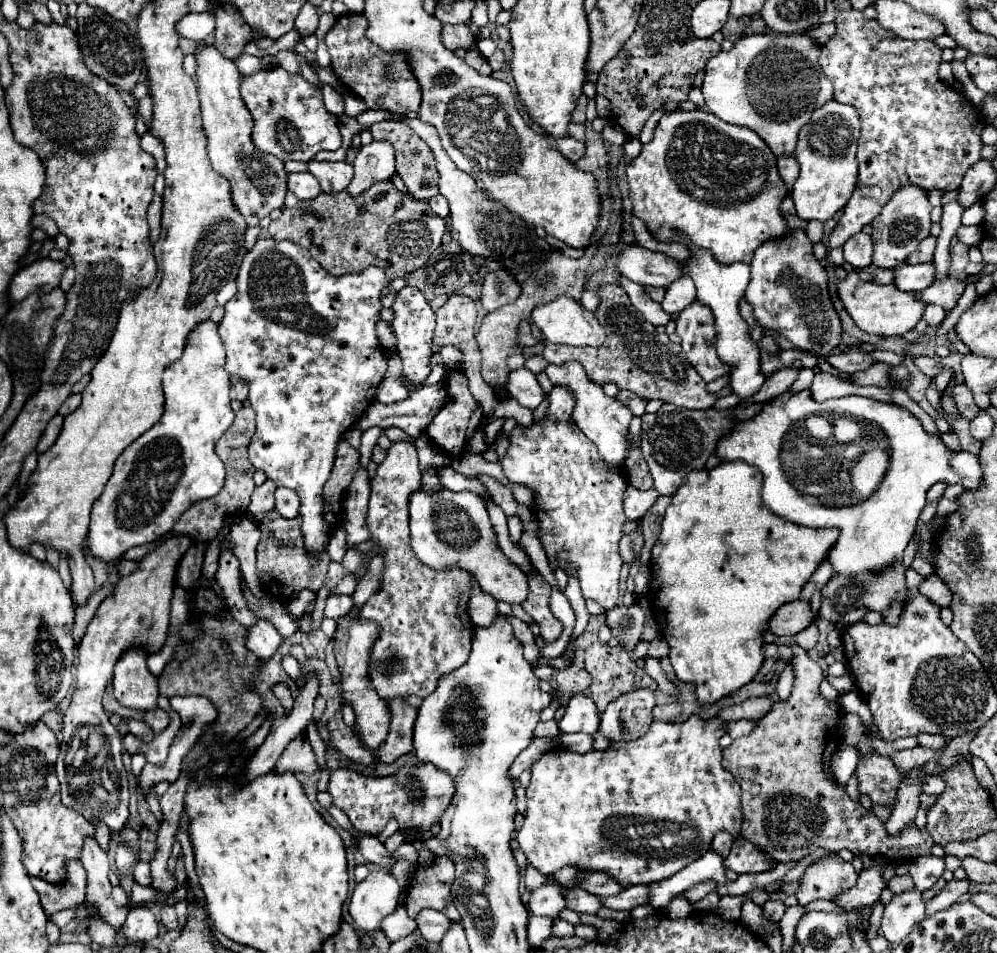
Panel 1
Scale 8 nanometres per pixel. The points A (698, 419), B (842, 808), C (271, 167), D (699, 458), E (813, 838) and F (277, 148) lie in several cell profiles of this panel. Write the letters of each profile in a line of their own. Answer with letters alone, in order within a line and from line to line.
A D
B E
C
F

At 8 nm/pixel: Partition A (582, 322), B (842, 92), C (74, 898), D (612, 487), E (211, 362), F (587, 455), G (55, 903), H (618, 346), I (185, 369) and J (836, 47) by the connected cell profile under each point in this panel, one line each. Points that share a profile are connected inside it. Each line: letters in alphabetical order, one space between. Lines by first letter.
A
B J
C G
D F
E I
H

